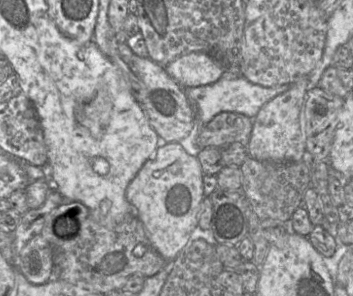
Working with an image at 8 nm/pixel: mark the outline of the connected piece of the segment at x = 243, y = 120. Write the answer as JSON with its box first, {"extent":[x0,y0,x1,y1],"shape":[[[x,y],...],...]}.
{"extent":[198,112,253,149],"shape":[[[221,112],[208,124],[203,125],[198,139],[200,149],[206,147],[220,148],[234,142],[248,146],[253,120],[249,117],[234,113]]]}

